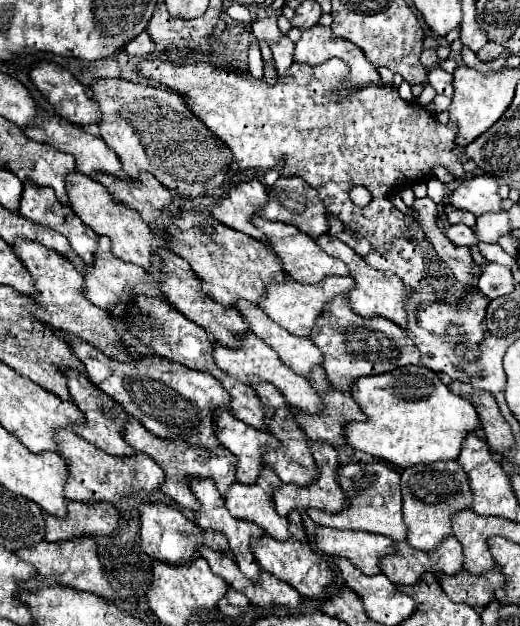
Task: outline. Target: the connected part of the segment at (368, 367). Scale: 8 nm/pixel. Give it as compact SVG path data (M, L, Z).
M336 296L330 300L330 304L324 308L324 312L318 316L310 340L314 346L322 352L324 362L322 368L326 372L328 382L342 390L344 394L350 394L350 384L358 376L370 376L380 372L390 372L398 366L406 364L418 364L420 352L414 346L414 338L408 330L400 328L398 324L390 322L388 318L362 318L354 314L346 302L346 296Z

